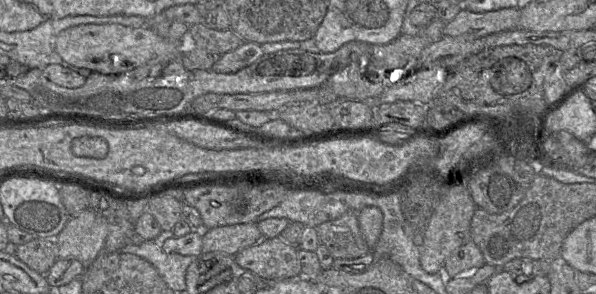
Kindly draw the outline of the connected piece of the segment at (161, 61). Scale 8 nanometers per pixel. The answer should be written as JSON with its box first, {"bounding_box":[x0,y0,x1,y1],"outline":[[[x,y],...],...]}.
{"bounding_box":[55,24,193,75],"outline":[[[81,24],[77,26],[69,27],[63,31],[61,31],[55,42],[55,50],[57,53],[61,56],[61,58],[68,62],[69,64],[73,65],[74,67],[80,67],[80,68],[86,68],[92,72],[98,72],[102,74],[121,74],[124,72],[131,71],[133,69],[136,69],[138,67],[144,67],[149,65],[165,65],[162,74],[161,75],[169,75],[169,74],[175,74],[175,73],[181,73],[184,70],[191,71],[193,69],[187,69],[183,63],[181,63],[180,56],[182,54],[182,47],[183,43],[177,43],[173,42],[171,40],[165,39],[161,36],[159,36],[151,27],[149,26],[141,26],[138,28],[130,27],[130,26],[124,26],[121,24]]]}

